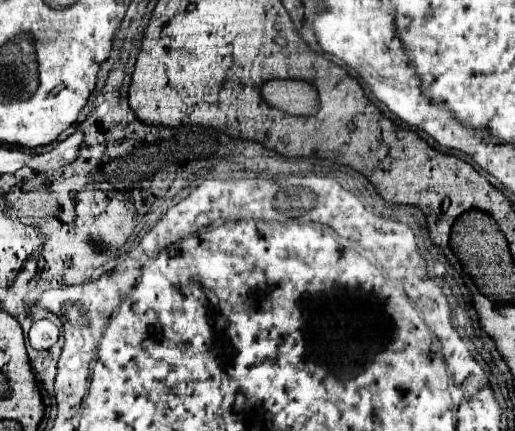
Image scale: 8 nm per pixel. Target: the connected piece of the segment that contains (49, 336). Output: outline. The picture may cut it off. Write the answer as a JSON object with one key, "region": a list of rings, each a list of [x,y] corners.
{"region":[[[38,320],[28,332],[30,346],[36,350],[48,350],[58,342],[58,328],[50,320]]]}

